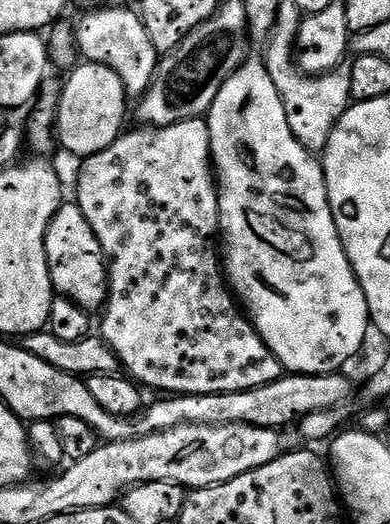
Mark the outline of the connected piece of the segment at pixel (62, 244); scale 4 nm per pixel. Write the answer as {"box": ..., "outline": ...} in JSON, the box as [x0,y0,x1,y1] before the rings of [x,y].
{"box":[45,202,109,313],"outline":[[[64,202],[53,217],[45,235],[45,257],[51,274],[51,286],[62,298],[72,299],[88,313],[95,313],[106,304],[109,298],[109,280],[107,278],[107,256],[101,249],[97,233],[85,221],[78,203]]]}

